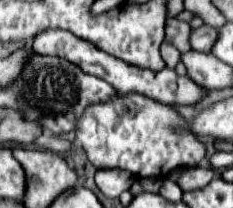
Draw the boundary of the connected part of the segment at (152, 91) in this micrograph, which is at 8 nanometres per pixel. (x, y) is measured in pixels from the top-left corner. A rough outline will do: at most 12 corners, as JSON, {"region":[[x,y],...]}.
{"region":[[51,29],[33,51],[79,65],[123,93],[195,105],[207,89],[173,69],[127,65],[93,43]]}

